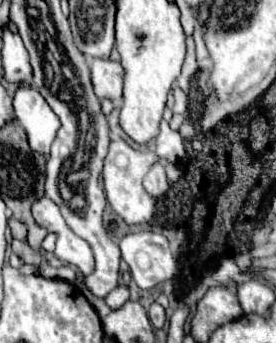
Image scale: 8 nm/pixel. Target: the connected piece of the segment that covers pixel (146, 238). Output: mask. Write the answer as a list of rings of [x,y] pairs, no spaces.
[[[142,231],[126,235],[120,241],[122,259],[128,263],[140,289],[152,289],[176,275],[176,259],[164,235]]]

